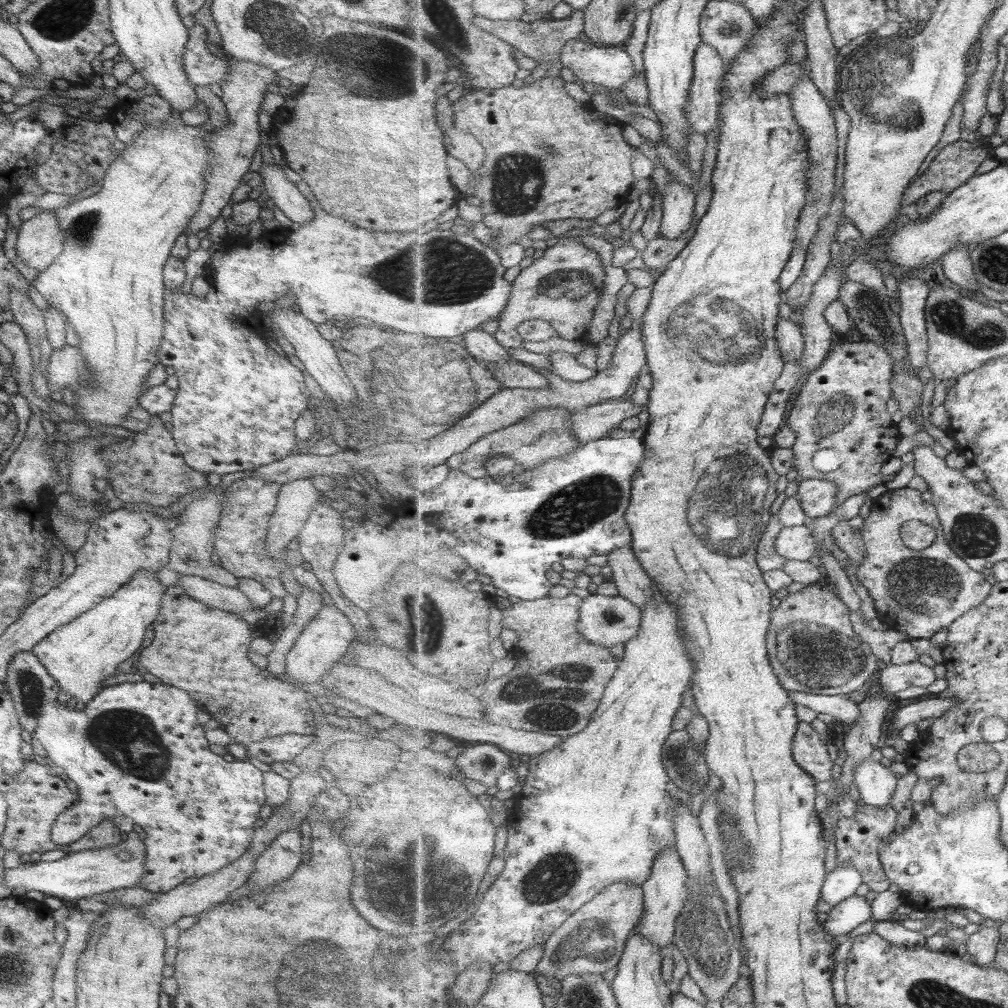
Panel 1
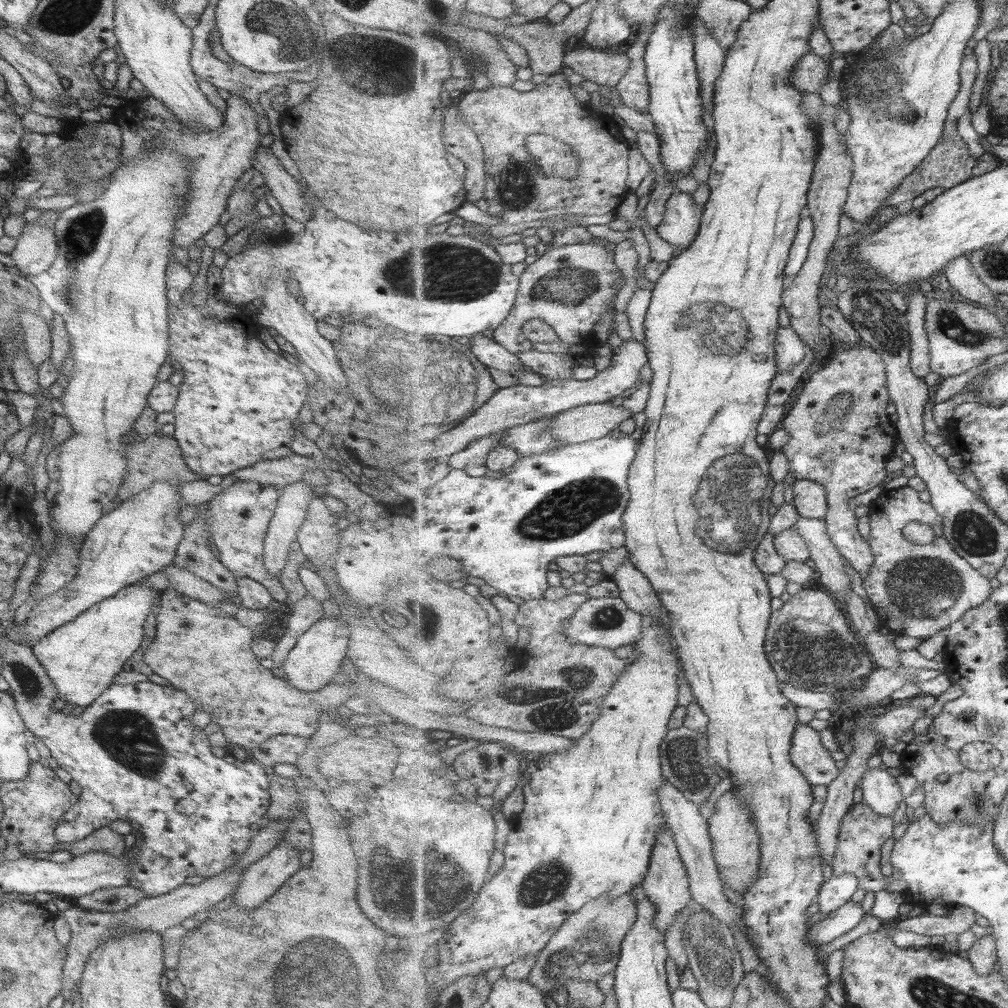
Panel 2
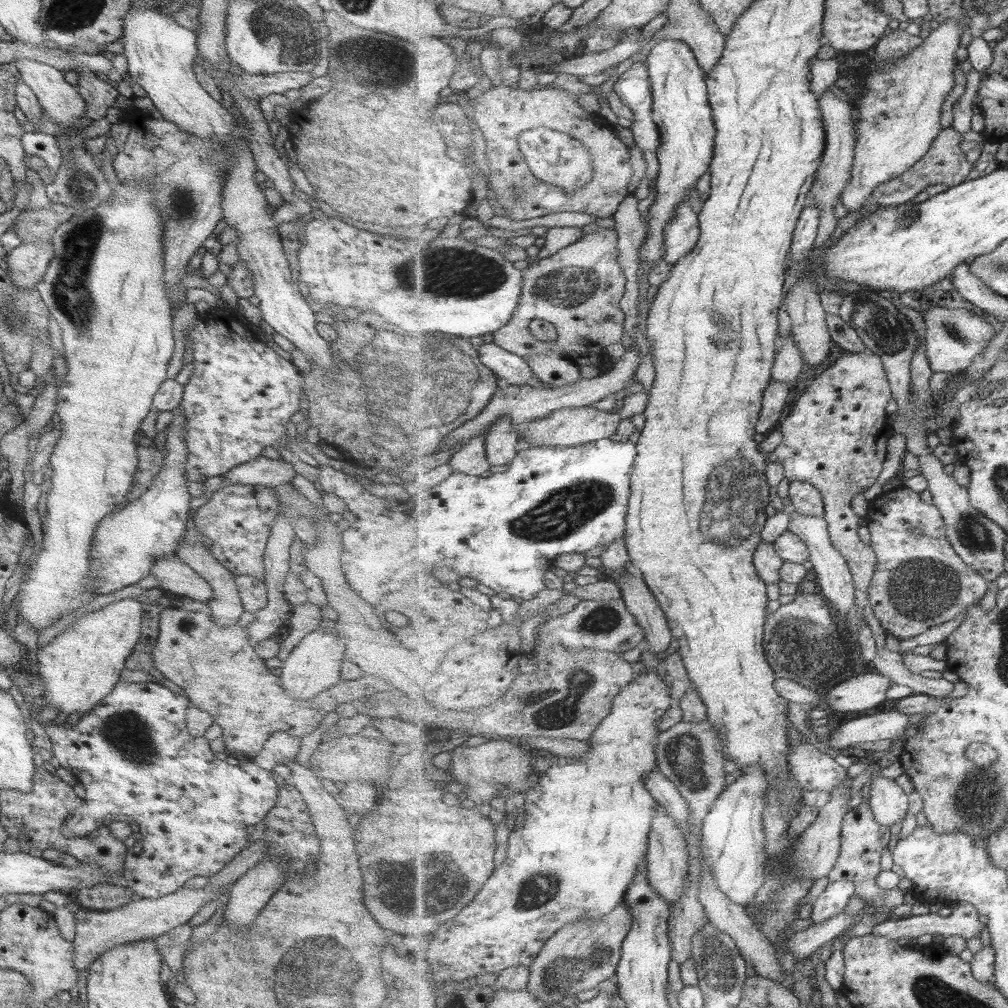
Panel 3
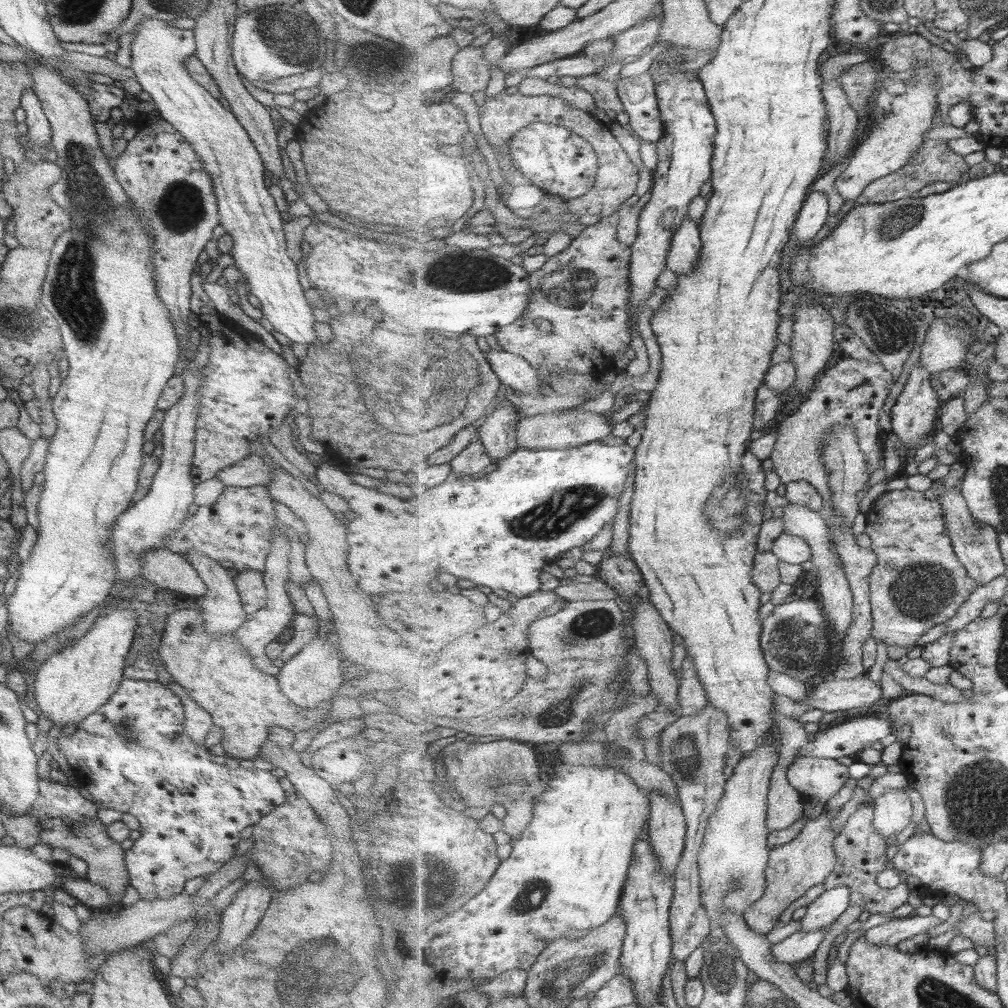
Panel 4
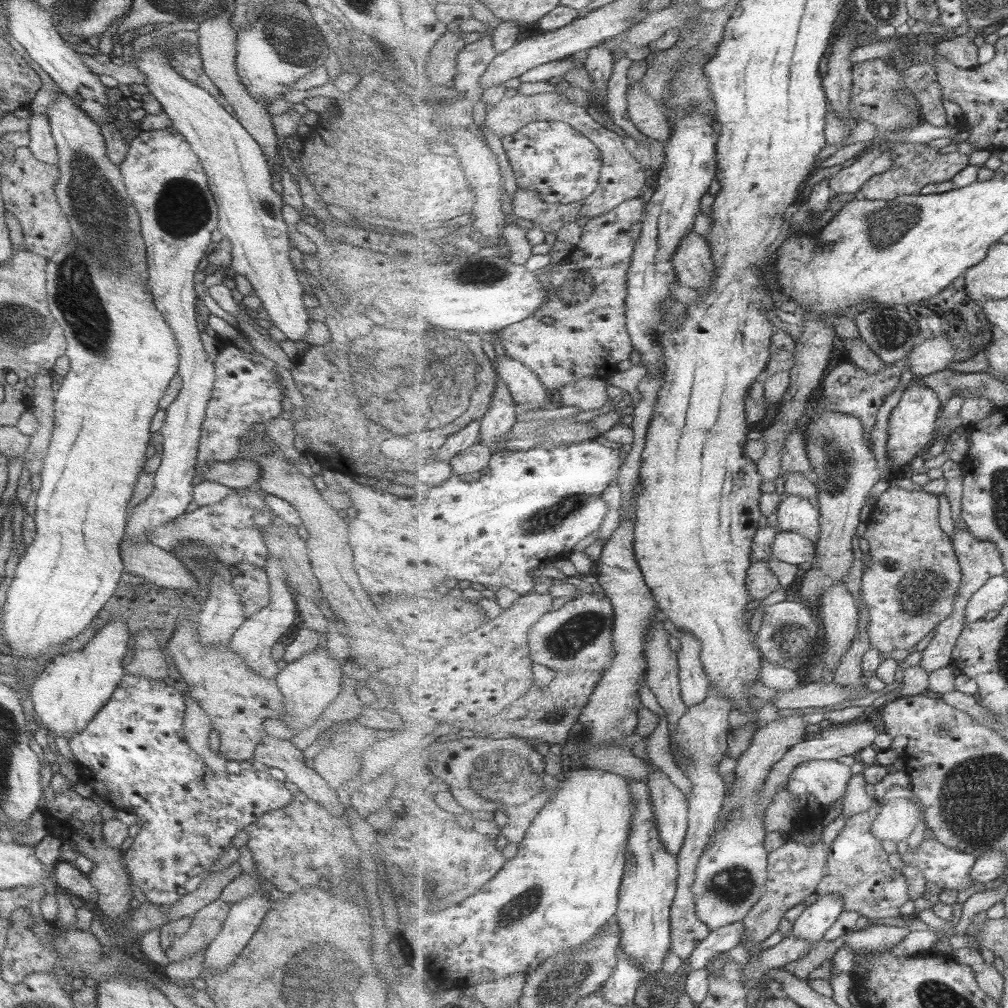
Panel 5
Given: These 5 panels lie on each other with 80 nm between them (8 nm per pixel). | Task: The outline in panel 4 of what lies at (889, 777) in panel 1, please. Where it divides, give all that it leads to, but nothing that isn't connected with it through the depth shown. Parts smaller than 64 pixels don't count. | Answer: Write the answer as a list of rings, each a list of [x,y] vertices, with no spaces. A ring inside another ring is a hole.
[[[905,788],[885,789],[883,795],[870,801],[876,808],[875,828],[883,836],[897,835],[911,824],[913,804],[905,793]]]

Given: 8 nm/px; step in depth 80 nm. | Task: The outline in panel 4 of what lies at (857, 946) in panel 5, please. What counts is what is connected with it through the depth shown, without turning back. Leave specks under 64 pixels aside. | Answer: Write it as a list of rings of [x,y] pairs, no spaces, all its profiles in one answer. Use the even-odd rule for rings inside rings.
[[[910,914],[906,917],[891,918],[887,923],[871,927],[864,933],[864,937],[877,946],[895,946],[921,933],[929,932],[929,928],[943,923],[935,916],[918,916]]]

